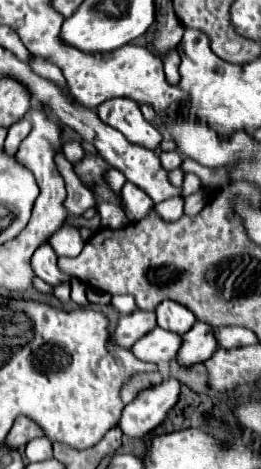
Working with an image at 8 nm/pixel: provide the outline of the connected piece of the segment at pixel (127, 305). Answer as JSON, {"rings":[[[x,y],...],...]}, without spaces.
{"rings":[[[112,295],[110,305],[112,305],[120,315],[132,313],[132,311],[136,309],[136,303],[134,303],[134,297],[132,297],[132,295]]]}

